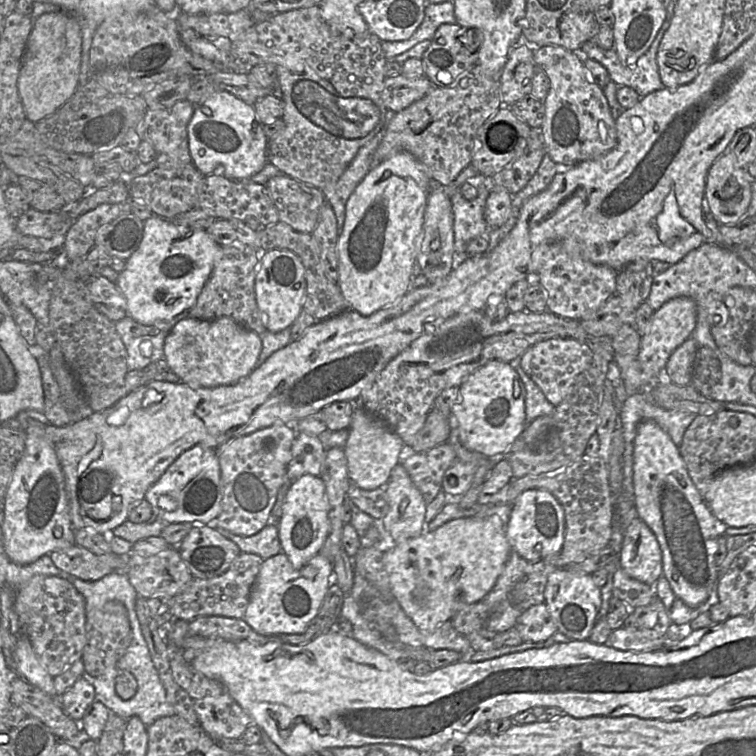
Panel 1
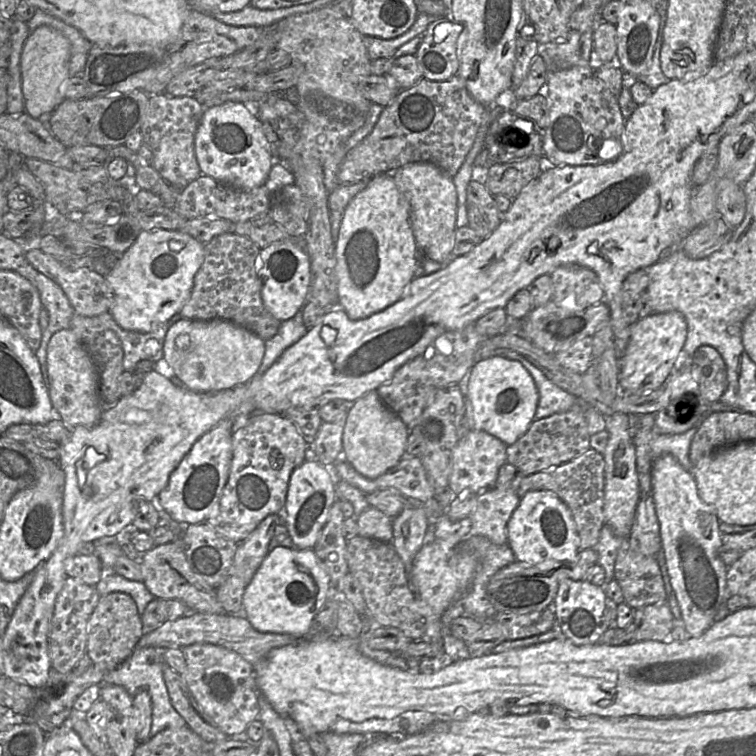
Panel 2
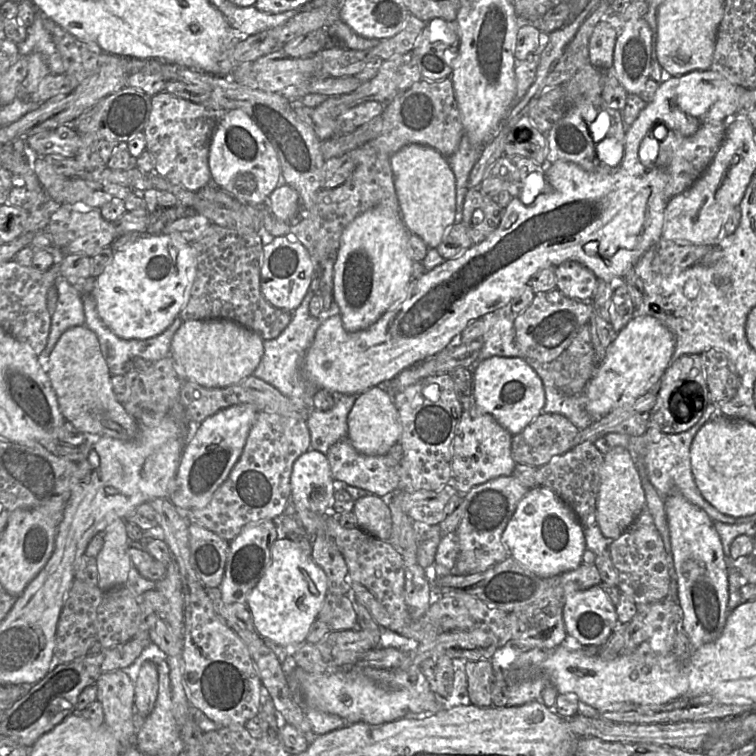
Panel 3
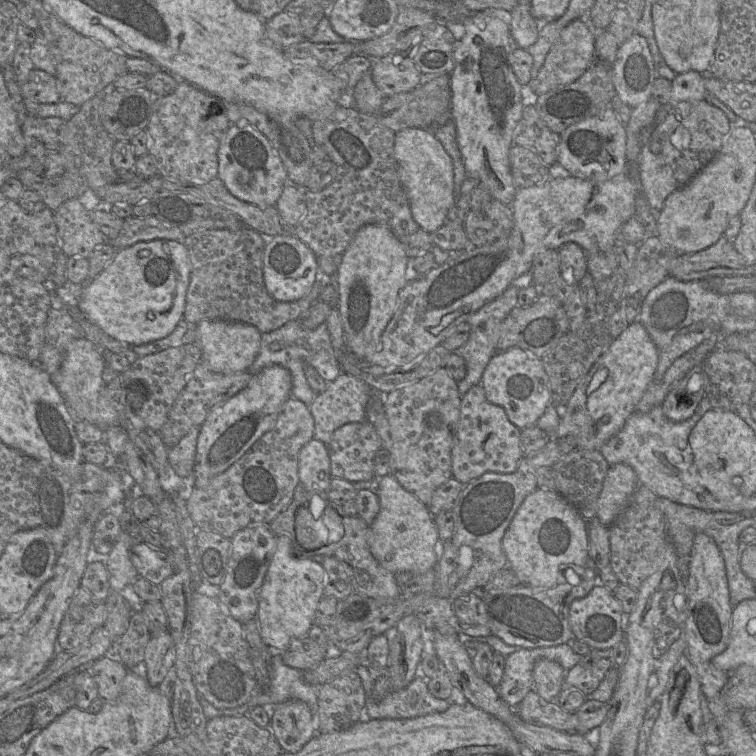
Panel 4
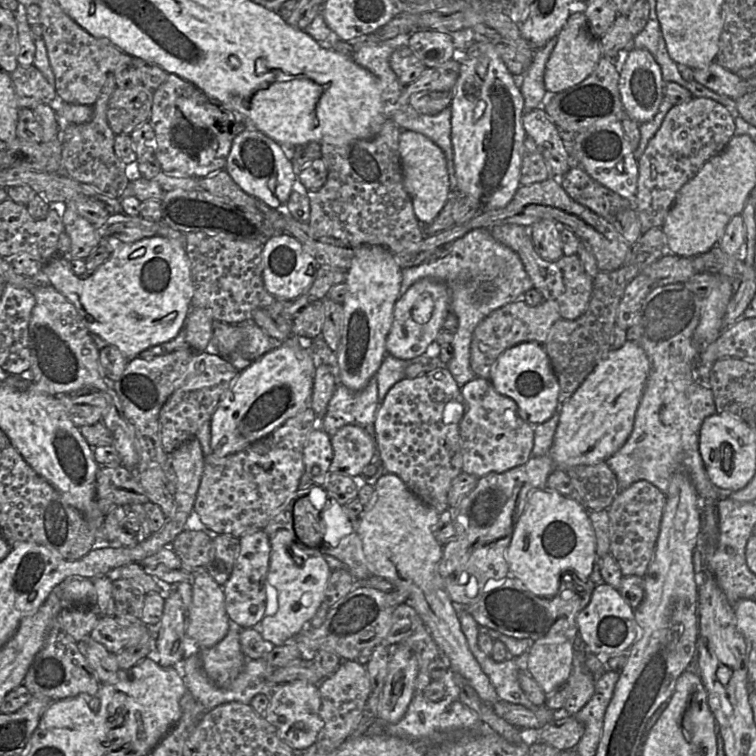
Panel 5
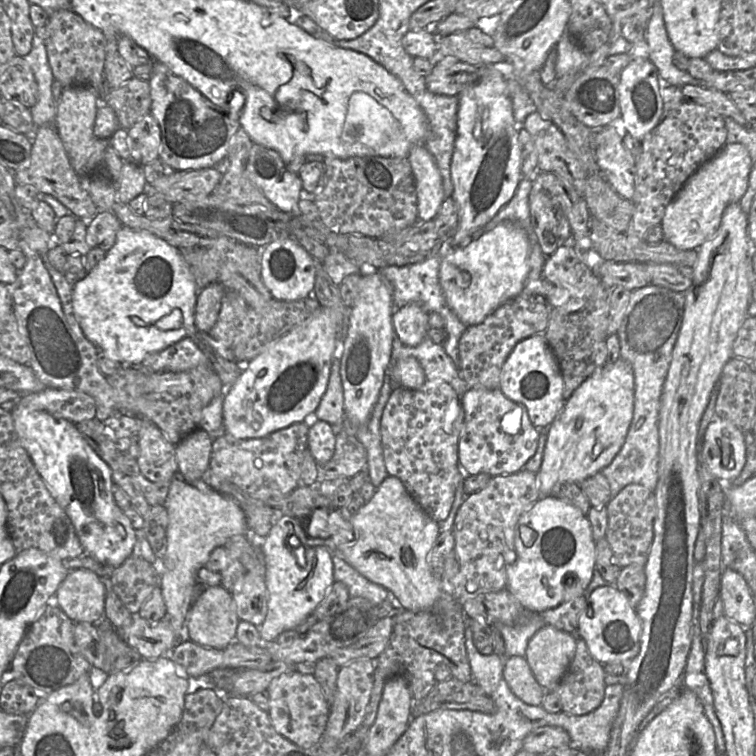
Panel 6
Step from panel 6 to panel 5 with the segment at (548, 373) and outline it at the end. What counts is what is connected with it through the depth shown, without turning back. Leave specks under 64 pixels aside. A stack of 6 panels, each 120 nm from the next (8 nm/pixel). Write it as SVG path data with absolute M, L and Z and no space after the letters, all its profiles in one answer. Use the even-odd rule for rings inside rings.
M522 342L506 349L494 363L490 381L495 390L517 405L518 415L529 424L550 419L559 406L559 383L543 344Z

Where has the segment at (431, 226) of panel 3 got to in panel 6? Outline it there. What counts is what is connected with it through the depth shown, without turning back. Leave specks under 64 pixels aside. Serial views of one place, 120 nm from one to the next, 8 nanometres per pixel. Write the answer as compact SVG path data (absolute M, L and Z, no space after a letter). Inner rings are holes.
M423 143L413 146L407 159L415 180L418 218L422 221L430 221L437 215L445 200L440 171Z

